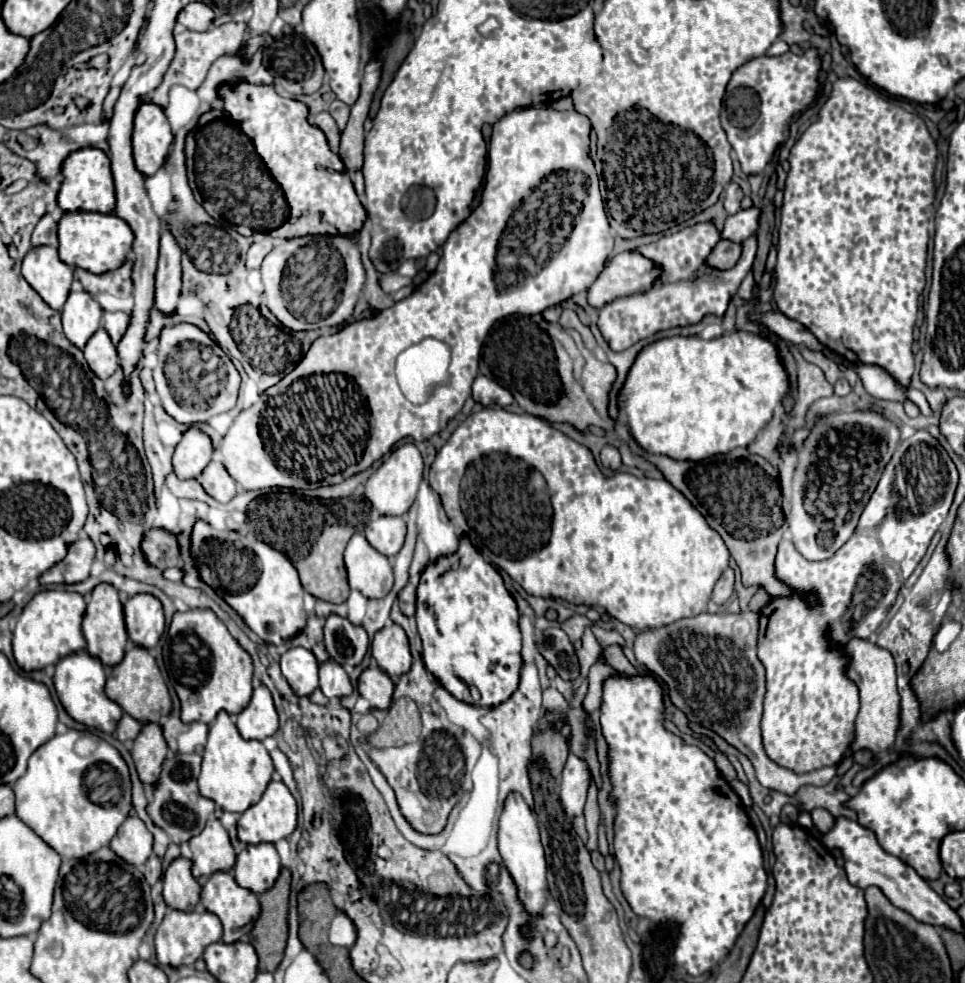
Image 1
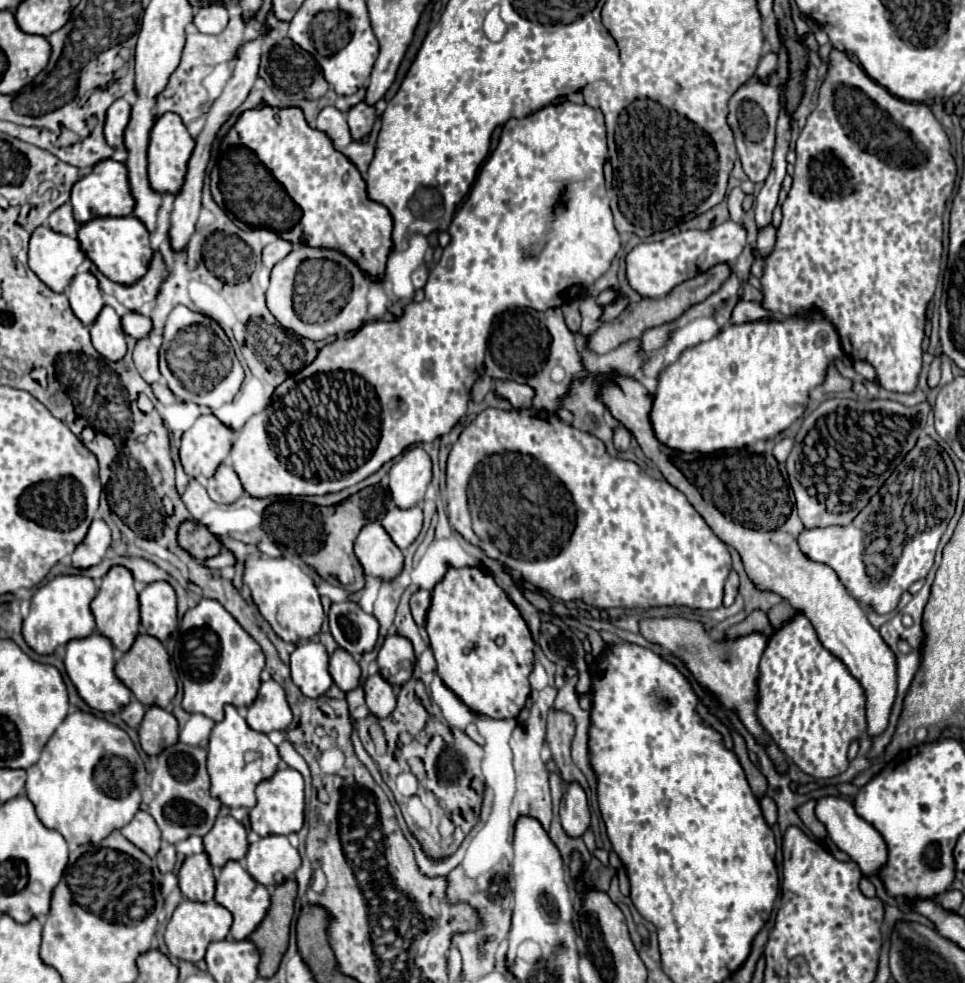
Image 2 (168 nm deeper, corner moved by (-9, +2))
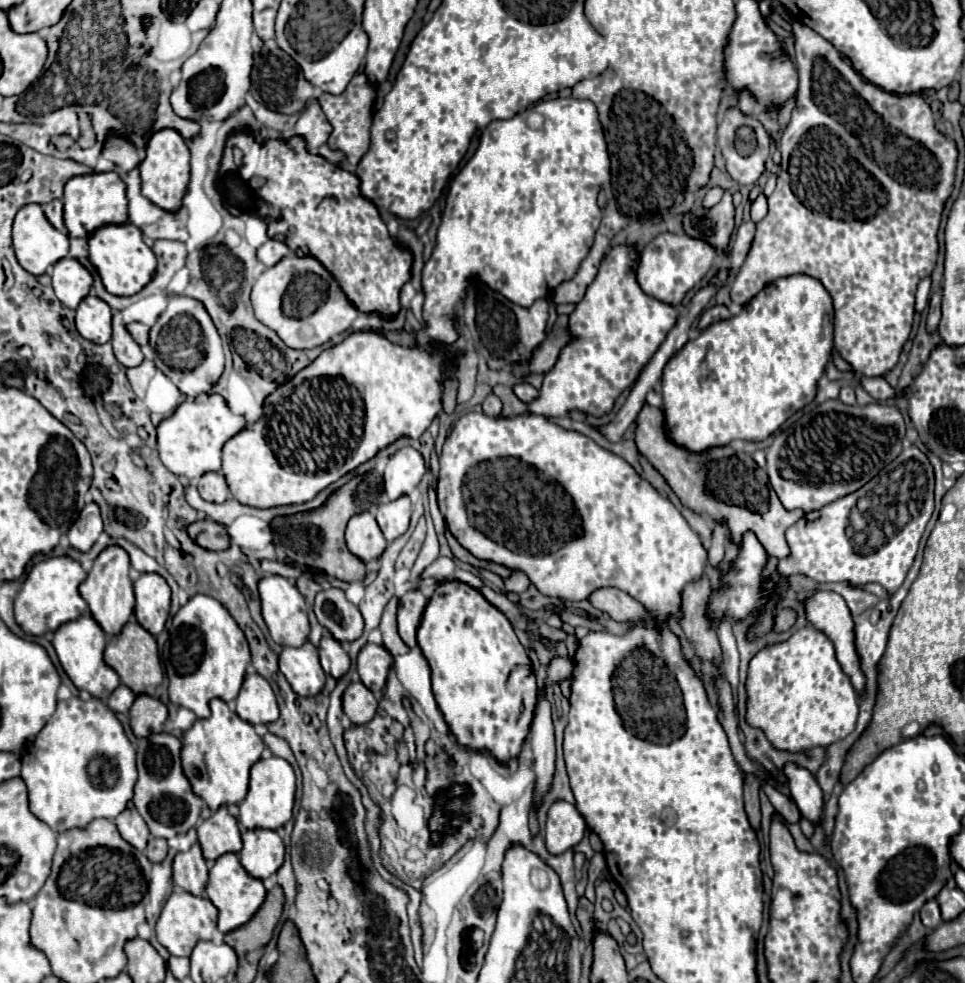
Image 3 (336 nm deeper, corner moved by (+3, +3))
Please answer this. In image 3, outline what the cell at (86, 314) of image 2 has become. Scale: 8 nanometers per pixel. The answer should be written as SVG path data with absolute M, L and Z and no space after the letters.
M61 258L55 262L51 268L51 278L57 298L71 310L79 306L93 284L91 272L75 258Z

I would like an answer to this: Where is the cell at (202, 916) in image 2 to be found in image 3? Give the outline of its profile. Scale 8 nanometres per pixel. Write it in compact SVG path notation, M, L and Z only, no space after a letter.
M175 888L157 920L157 928L155 928L157 940L173 956L189 956L199 940L211 940L211 936L217 928L217 912L219 910L213 906L213 902L209 898L199 898L181 888Z

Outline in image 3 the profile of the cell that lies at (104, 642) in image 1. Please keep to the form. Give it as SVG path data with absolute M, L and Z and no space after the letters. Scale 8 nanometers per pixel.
M107 546L93 562L93 568L87 576L87 580L79 586L81 596L85 598L93 618L99 622L99 626L109 634L115 636L125 626L129 616L133 614L135 596L133 596L133 582L129 578L131 560L129 554L121 546Z

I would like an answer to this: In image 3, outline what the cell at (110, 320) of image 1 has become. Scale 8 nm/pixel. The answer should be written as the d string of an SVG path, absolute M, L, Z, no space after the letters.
M135 322L135 324L129 324L127 330L129 330L129 334L135 338L135 342L137 342L139 346L145 346L145 344L149 342L149 326Z

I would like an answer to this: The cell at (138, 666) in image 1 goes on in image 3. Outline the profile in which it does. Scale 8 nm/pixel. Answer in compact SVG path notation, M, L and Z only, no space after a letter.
M131 620L123 626L123 630L115 636L109 638L107 648L105 648L105 662L119 674L121 682L133 690L133 694L155 694L155 688L163 680L163 670L159 662L159 652L157 652L157 642L155 636L149 634L139 622Z

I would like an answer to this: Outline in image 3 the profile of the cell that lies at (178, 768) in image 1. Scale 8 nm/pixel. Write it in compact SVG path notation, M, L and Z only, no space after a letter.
M159 732L149 734L147 738L139 738L137 744L137 784L133 804L137 812L147 822L149 830L157 838L171 838L177 832L185 832L197 824L201 812L201 800L193 794L191 784L187 782L181 762L179 762L179 746L181 740Z

